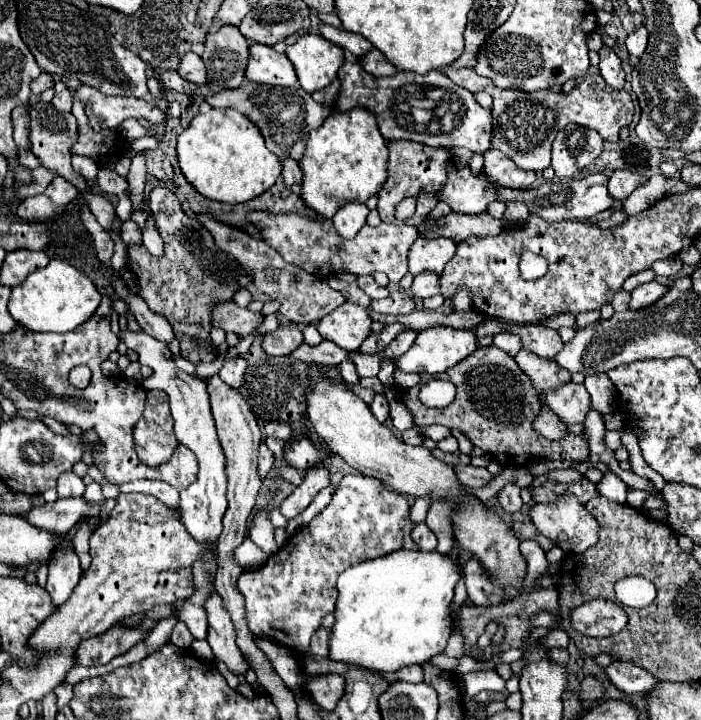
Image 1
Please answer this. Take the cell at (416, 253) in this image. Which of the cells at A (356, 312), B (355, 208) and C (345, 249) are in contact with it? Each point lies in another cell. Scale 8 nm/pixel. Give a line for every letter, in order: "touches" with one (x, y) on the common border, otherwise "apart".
A: apart
B: apart
C: touches (408, 253)

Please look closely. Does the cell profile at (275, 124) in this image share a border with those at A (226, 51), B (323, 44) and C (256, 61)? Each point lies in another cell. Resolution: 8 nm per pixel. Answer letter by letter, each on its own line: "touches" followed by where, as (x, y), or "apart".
A: touches (234, 87)
B: touches (304, 90)
C: touches (270, 84)

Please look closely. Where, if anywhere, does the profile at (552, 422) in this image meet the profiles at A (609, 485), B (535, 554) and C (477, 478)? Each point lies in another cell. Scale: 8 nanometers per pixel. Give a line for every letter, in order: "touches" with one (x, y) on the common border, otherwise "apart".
A: apart
B: apart
C: apart

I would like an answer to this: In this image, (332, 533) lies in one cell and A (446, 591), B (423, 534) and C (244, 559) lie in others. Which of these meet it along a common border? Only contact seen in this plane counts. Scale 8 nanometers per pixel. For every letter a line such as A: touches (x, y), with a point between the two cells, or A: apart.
A: touches (360, 562)
B: touches (411, 538)
C: touches (257, 567)

